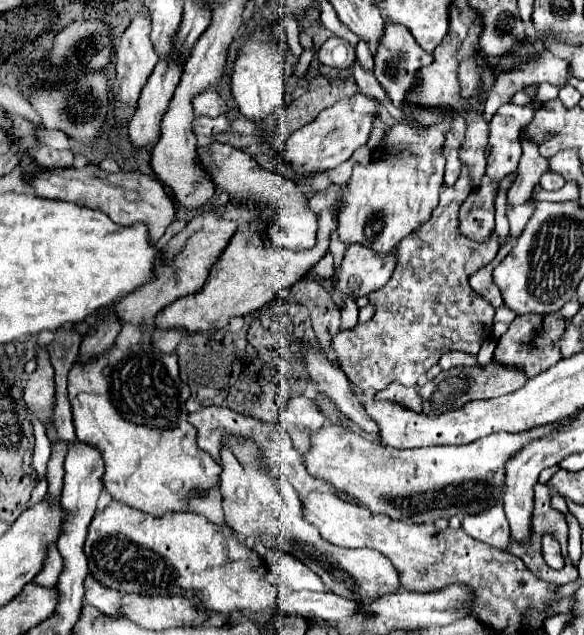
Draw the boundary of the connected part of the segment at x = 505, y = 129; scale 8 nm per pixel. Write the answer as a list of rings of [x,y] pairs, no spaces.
[[[507,103],[491,119],[489,133],[489,155],[487,155],[487,177],[491,181],[501,181],[505,175],[513,173],[519,165],[521,145],[519,129],[531,123],[535,109],[531,105],[519,107]]]

